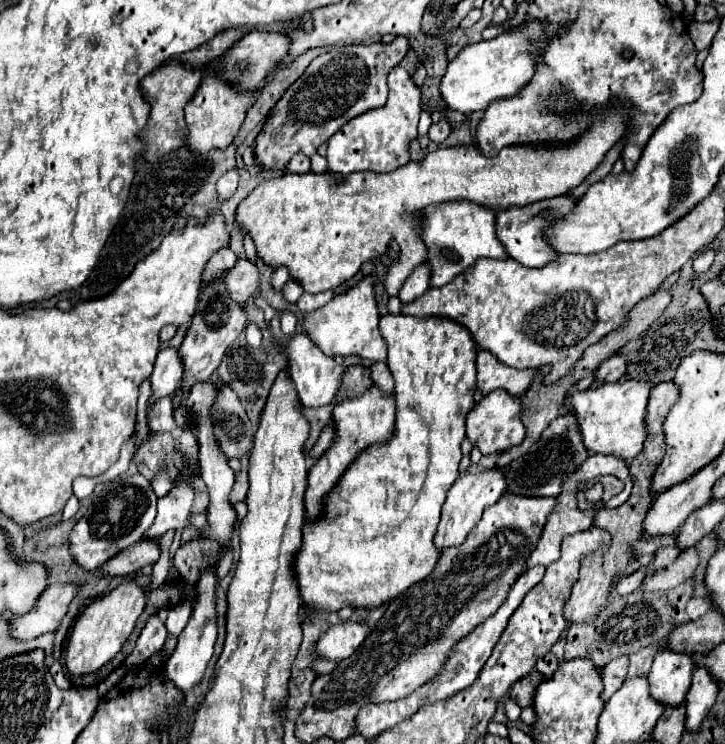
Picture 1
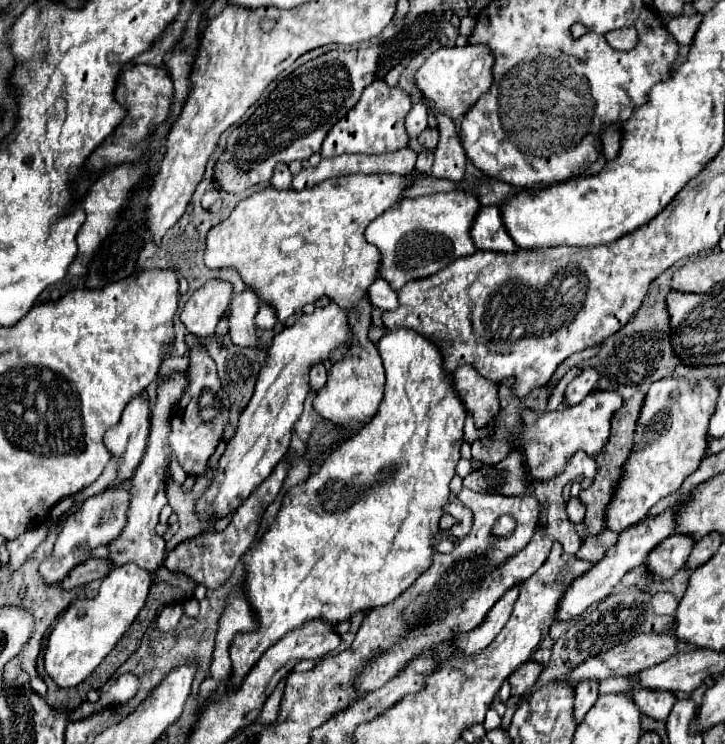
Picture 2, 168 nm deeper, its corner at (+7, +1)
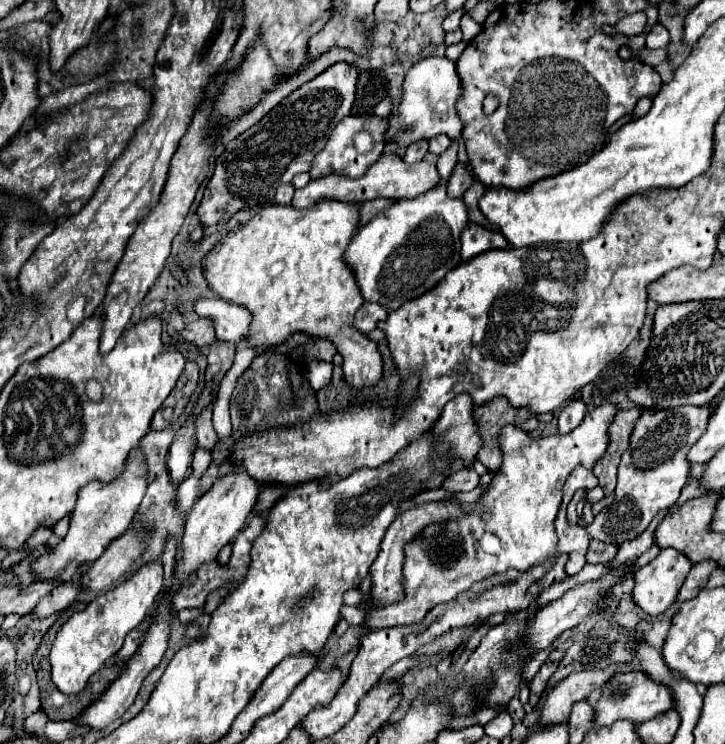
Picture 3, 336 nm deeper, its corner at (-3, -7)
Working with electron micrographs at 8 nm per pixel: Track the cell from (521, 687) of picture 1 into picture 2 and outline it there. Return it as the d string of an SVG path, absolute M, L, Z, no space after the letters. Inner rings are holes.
M534 661L524 663L522 667L518 667L518 671L514 671L514 675L510 675L510 679L508 679L508 683L512 687L510 693L512 695L524 695L524 693L528 693L534 687L534 683L538 681L540 671L542 671L542 665L534 663Z

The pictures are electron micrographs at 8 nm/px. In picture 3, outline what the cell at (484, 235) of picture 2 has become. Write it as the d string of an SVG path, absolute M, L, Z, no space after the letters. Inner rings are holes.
M466 225L462 235L460 235L462 247L460 247L460 257L464 261L490 251L490 249L504 249L508 247L508 241L504 239L504 235L500 235L498 231L488 231L480 225Z

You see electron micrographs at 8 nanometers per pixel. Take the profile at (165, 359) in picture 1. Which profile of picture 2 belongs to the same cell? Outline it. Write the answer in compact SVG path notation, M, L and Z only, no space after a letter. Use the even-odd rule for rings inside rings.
M144 395L132 397L124 407L118 427L106 433L106 447L120 457L118 477L114 485L128 483L146 451L146 439L150 433L150 401Z

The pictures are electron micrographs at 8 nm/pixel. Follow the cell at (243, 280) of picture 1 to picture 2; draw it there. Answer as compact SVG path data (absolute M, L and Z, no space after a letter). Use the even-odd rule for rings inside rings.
M210 279L186 301L180 319L192 335L212 335L218 319L230 305L234 291L232 283L224 279Z

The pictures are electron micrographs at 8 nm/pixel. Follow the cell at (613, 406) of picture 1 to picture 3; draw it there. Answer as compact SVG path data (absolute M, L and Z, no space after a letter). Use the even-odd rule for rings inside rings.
M604 403L592 411L586 413L582 423L570 431L568 435L552 435L544 439L530 439L528 433L520 431L514 425L504 427L498 433L498 447L502 451L502 465L494 473L490 485L482 493L482 497L464 509L464 515L460 519L446 519L438 523L426 525L420 535L416 535L410 543L404 545L404 599L388 603L388 605L374 605L372 597L364 595L360 587L352 587L344 593L344 605L352 605L358 609L364 609L364 621L360 629L360 637L364 637L368 631L382 629L382 627L396 627L396 625L412 625L420 623L424 619L426 611L430 611L436 603L452 601L458 593L468 591L476 581L486 579L494 573L504 573L506 569L518 569L526 571L526 567L532 567L536 563L544 563L550 553L556 549L556 531L554 531L554 519L558 513L558 507L562 503L562 487L566 477L576 465L584 465L588 469L594 467L594 463L604 455L604 447L608 443L608 423L612 423L612 415L616 413L616 407L612 403Z

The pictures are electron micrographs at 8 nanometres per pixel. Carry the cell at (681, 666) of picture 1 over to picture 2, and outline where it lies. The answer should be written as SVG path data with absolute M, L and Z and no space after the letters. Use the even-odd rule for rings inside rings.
M636 687L632 691L632 699L644 715L650 715L660 721L666 721L672 705L676 703L676 695L672 691L656 691L656 689L648 691L646 687Z

